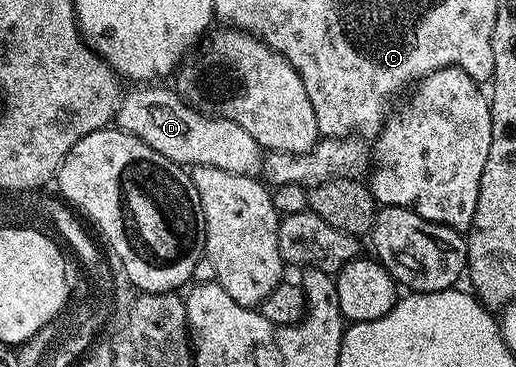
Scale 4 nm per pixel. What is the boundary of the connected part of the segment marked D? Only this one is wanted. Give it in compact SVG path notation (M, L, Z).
M137 86L134 92L126 91L117 111L116 127L138 136L151 150L182 166L211 166L240 176L262 171L263 149L243 126L219 116L206 116L181 99L172 87L157 87L161 86Z

